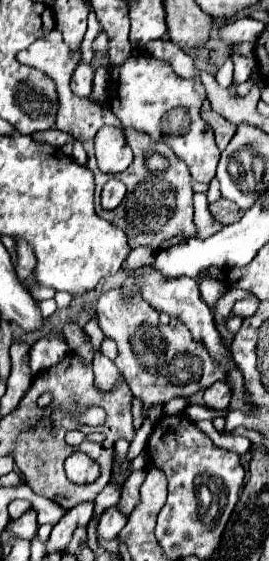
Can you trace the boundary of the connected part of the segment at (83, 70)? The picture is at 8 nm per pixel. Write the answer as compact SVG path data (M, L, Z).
M81 63L71 79L71 89L75 95L79 97L89 97L91 95L91 87L93 87L93 75L95 75L95 67Z

